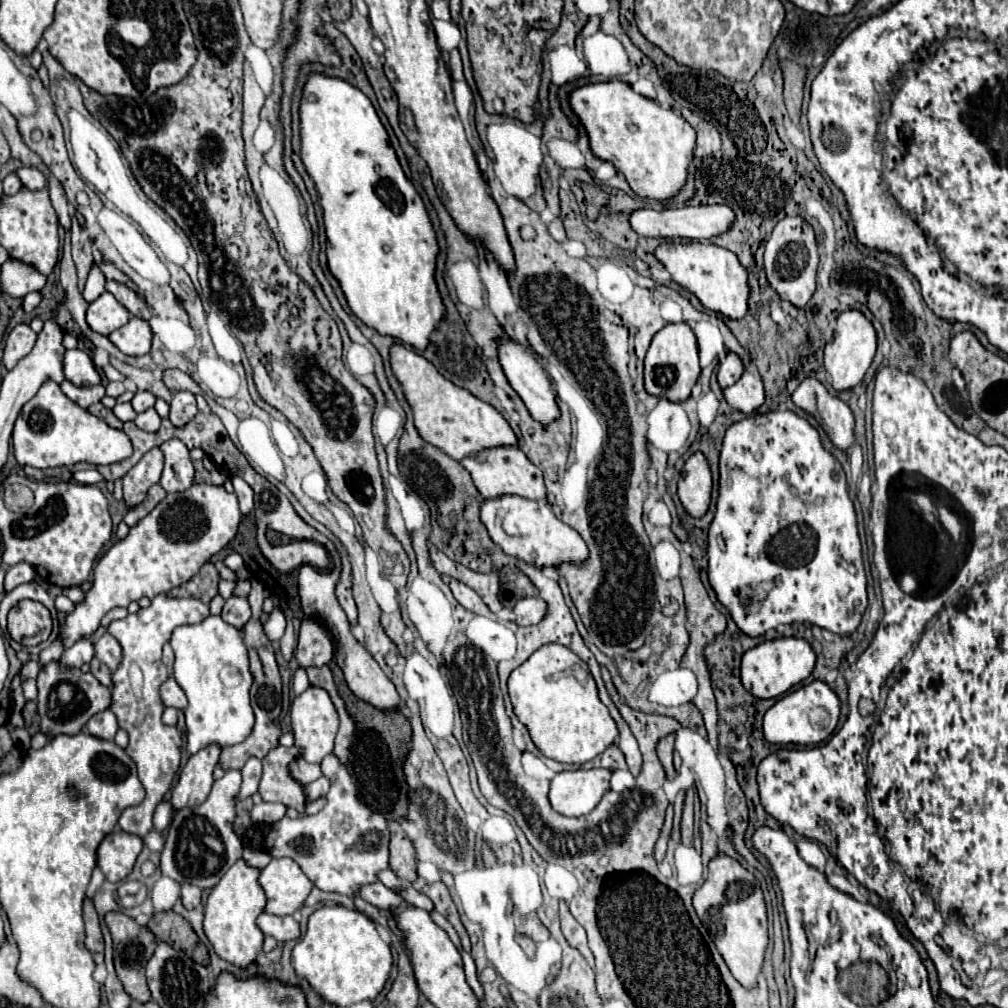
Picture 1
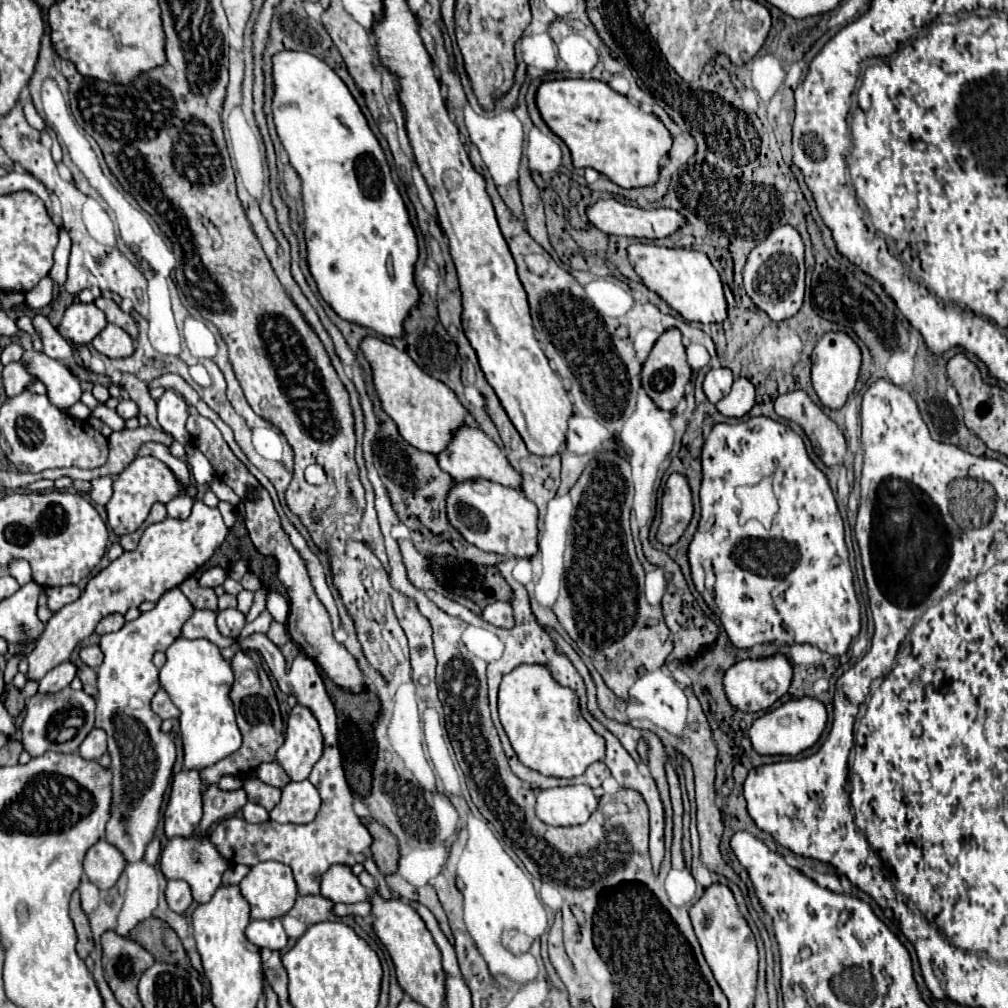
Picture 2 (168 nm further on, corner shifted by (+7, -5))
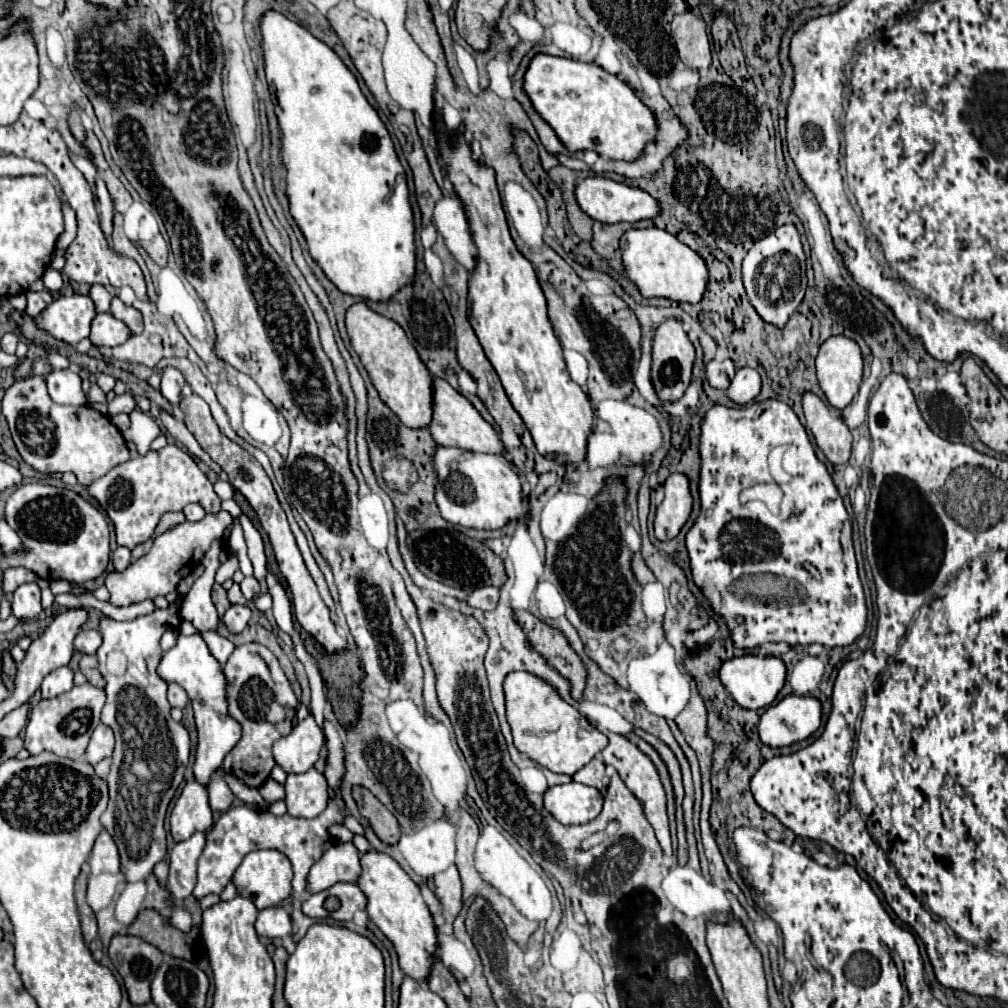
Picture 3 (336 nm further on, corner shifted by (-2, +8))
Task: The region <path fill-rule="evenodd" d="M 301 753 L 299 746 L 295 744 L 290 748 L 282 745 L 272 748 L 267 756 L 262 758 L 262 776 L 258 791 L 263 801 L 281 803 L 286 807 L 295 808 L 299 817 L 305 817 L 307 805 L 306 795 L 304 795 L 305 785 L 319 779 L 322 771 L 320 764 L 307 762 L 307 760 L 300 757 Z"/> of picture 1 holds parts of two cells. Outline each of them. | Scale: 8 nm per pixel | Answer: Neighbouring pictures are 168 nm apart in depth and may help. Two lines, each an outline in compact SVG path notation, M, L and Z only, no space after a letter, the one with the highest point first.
M278 745L262 758L262 776L258 791L265 802L276 802L295 808L299 817L305 817L305 785L289 773L289 765L301 756L299 746Z
M301 757L291 762L291 765L289 765L289 773L304 785L310 784L322 775L320 764L307 762L307 760Z

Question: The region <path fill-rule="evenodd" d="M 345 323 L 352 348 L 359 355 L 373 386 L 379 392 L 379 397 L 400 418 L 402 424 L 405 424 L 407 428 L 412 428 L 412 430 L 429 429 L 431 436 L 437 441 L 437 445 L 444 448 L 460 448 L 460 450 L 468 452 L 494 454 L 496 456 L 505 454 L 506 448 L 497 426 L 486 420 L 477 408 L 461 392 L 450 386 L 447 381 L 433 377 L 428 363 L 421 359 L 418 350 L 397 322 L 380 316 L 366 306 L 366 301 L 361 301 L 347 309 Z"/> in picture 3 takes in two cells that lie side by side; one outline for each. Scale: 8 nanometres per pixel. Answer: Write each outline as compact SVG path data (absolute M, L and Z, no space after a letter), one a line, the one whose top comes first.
M366 301L353 304L346 312L346 330L355 353L370 376L381 400L412 430L428 429L434 414L433 374L418 350L397 322L380 316L366 306Z
M436 377L433 381L433 390L435 390L433 392L434 414L428 429L438 446L460 448L460 450L468 452L494 454L496 456L505 454L506 448L497 426L486 420L461 392L455 390L447 381Z

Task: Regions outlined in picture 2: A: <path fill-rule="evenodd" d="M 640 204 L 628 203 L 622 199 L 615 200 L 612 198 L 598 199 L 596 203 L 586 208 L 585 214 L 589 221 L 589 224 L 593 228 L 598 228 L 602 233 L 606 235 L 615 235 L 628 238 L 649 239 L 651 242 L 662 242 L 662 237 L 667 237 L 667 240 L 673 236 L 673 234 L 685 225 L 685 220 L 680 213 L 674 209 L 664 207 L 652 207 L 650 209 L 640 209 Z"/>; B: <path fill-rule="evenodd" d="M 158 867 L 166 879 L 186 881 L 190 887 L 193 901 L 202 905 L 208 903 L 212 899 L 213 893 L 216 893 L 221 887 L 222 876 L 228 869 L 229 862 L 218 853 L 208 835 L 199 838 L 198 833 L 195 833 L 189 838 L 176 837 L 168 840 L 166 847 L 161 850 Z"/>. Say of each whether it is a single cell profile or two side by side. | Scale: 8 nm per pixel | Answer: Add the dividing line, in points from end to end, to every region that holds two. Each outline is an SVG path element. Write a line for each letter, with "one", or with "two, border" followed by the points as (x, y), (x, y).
A: one
B: one

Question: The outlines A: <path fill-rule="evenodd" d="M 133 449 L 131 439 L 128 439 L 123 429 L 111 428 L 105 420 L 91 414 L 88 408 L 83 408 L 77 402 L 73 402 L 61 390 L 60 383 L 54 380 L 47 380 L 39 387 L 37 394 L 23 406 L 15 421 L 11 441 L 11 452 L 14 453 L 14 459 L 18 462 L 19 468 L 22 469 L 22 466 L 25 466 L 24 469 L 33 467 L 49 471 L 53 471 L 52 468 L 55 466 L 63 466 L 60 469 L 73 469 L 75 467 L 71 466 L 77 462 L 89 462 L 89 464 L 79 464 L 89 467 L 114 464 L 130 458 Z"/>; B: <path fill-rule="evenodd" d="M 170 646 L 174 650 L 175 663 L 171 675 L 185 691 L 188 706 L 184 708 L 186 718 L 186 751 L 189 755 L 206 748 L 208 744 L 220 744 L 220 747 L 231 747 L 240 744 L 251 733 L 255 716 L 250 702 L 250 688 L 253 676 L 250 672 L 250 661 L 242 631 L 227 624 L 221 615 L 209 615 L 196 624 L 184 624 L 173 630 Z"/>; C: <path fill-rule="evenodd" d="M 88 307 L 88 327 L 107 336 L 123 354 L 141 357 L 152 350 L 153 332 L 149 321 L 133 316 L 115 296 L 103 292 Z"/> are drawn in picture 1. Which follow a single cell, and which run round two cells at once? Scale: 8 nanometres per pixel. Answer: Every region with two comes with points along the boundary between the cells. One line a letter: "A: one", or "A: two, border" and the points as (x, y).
A: one
B: one
C: two, border (132, 315), (123, 325), (117, 327), (107, 336)

